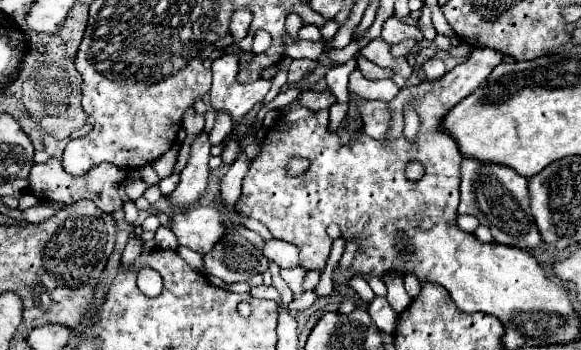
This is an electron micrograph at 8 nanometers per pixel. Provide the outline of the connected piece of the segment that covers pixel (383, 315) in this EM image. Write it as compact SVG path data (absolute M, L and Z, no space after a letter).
M374 297L372 305L370 305L370 303L366 305L366 311L370 313L372 321L376 323L376 327L378 327L382 333L392 333L392 331L394 331L398 313L396 313L394 309L390 309L386 297Z

